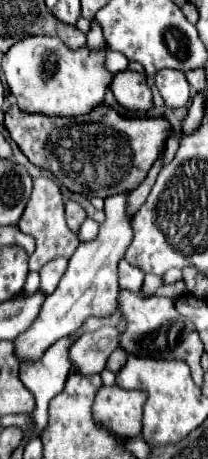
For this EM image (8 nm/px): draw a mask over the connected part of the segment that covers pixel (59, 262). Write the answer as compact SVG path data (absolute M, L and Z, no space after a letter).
M52 259L48 261L42 269L40 269L40 289L44 289L46 293L52 293L56 289L56 285L60 283L64 271L66 271L66 259Z

